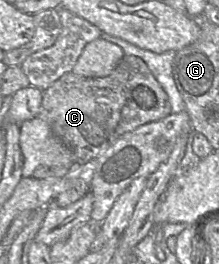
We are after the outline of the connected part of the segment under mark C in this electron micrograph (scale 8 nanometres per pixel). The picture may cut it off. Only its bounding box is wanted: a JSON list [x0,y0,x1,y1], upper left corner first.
[40,55,171,166]

